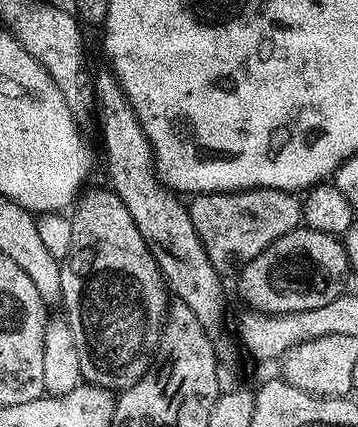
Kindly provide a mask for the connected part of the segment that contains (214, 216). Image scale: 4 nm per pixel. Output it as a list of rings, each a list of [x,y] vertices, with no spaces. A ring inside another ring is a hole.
[[[236,190],[225,194],[196,194],[190,199],[189,209],[193,228],[197,228],[197,236],[201,236],[201,244],[220,275],[234,275],[245,264],[249,264],[273,240],[285,236],[285,232],[296,230],[303,222],[303,203],[294,193],[286,190]]]

